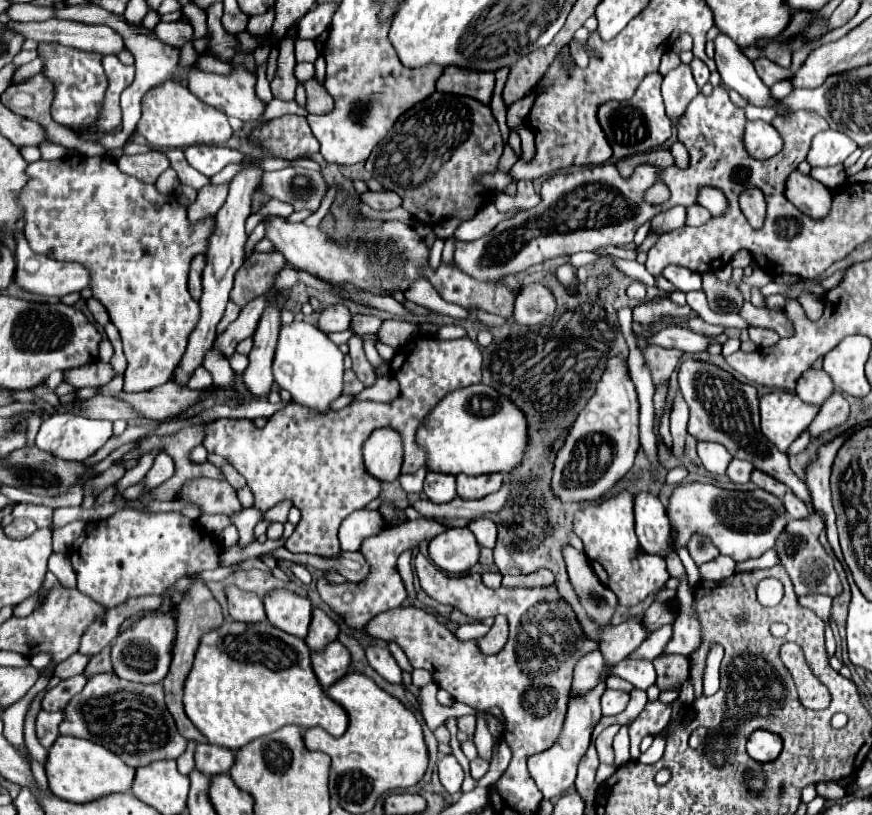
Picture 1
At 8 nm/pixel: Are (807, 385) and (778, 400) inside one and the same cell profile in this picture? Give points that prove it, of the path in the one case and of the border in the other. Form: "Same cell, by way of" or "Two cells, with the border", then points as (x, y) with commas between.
Two cells, with the border (794, 392), (805, 403), (810, 403), (811, 405), (816, 405), (820, 408)

